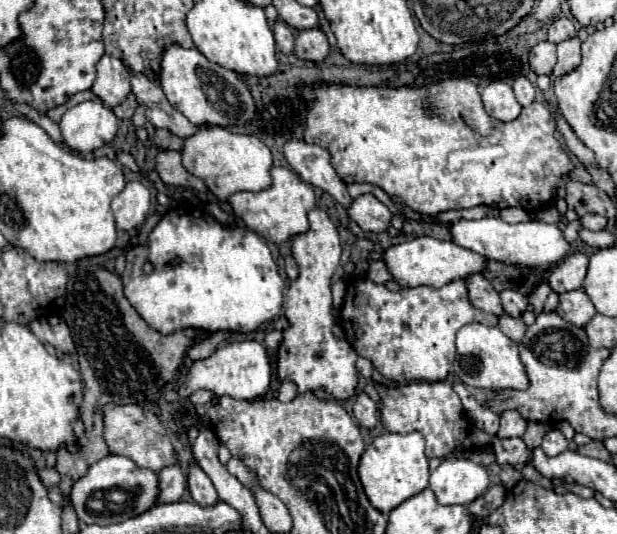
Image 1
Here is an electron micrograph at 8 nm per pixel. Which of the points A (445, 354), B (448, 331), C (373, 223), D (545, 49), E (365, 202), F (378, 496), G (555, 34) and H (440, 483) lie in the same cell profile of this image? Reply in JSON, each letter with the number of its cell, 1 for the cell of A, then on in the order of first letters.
{"A":1,"B":1,"C":2,"D":3,"E":2,"F":4,"G":5,"H":6}

